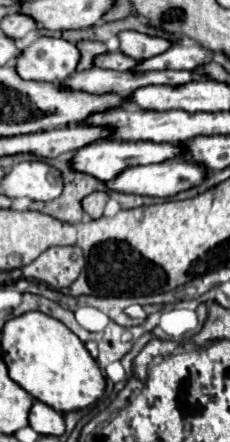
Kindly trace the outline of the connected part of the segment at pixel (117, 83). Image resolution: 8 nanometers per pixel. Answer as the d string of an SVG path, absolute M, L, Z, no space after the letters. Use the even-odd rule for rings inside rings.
M90 68L84 72L76 72L74 78L64 80L64 86L72 90L84 90L92 94L118 92L128 96L136 88L150 84L170 84L180 86L192 80L204 80L206 74L188 72L188 70L160 70L160 72L112 72L104 68Z

